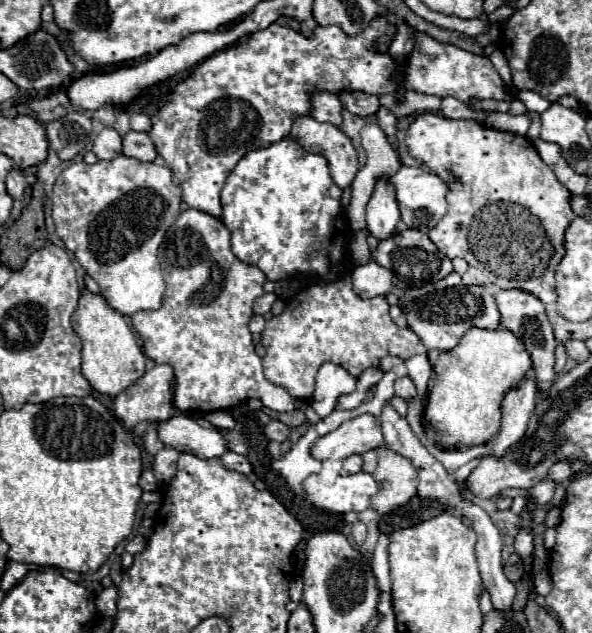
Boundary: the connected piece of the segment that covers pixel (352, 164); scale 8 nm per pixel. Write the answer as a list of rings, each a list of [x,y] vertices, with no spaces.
[[[303,115],[295,119],[291,137],[307,153],[319,153],[329,161],[331,177],[341,189],[351,185],[359,171],[357,151],[351,139],[339,127],[331,123],[319,123],[311,115]]]

